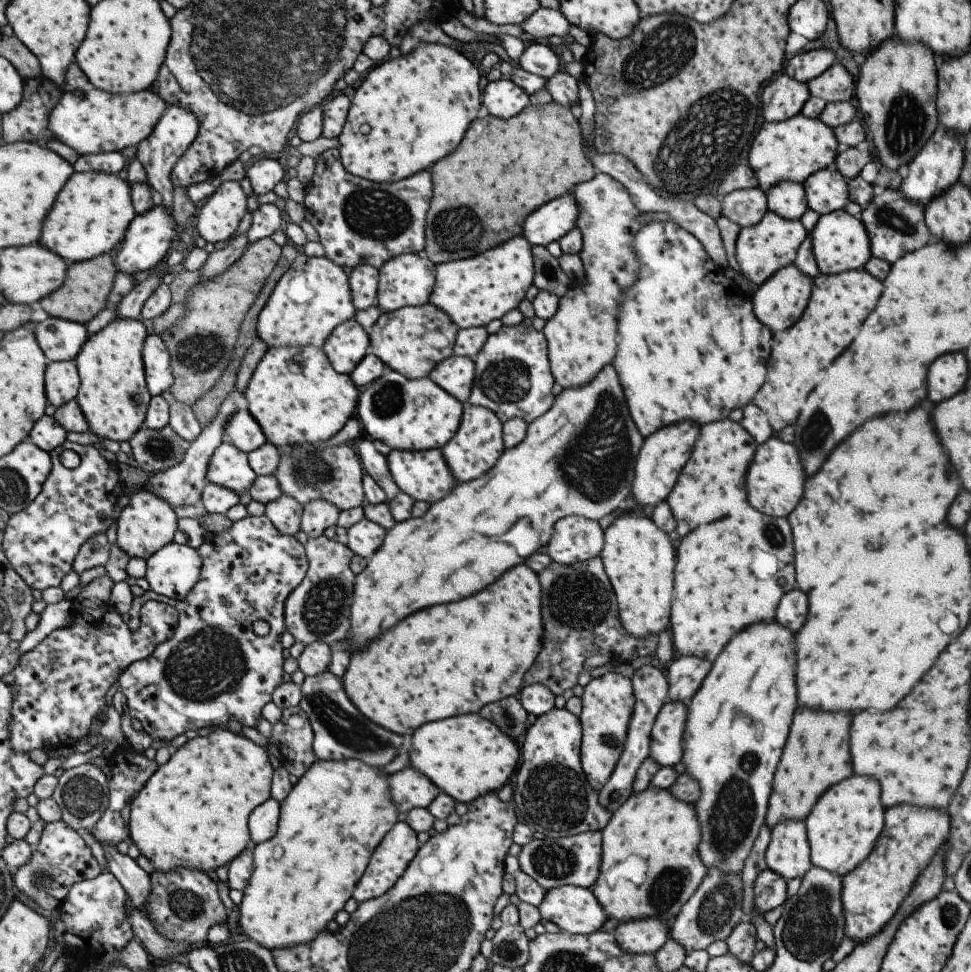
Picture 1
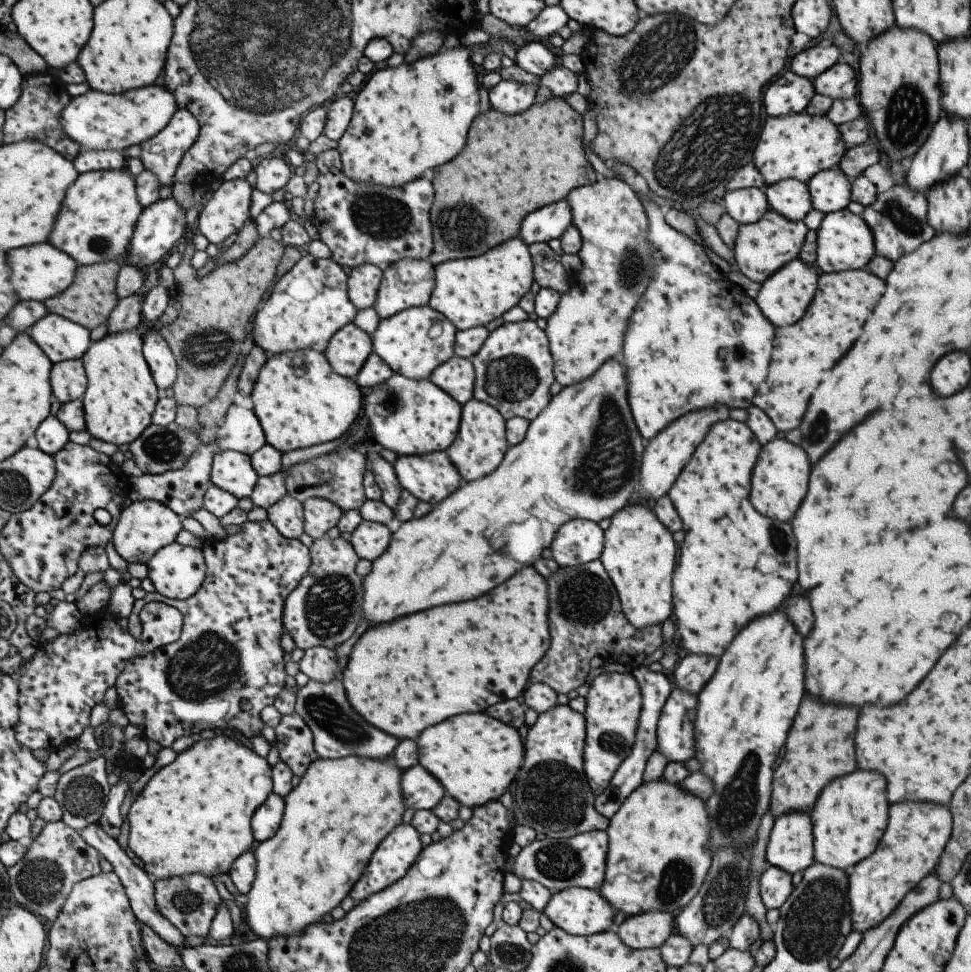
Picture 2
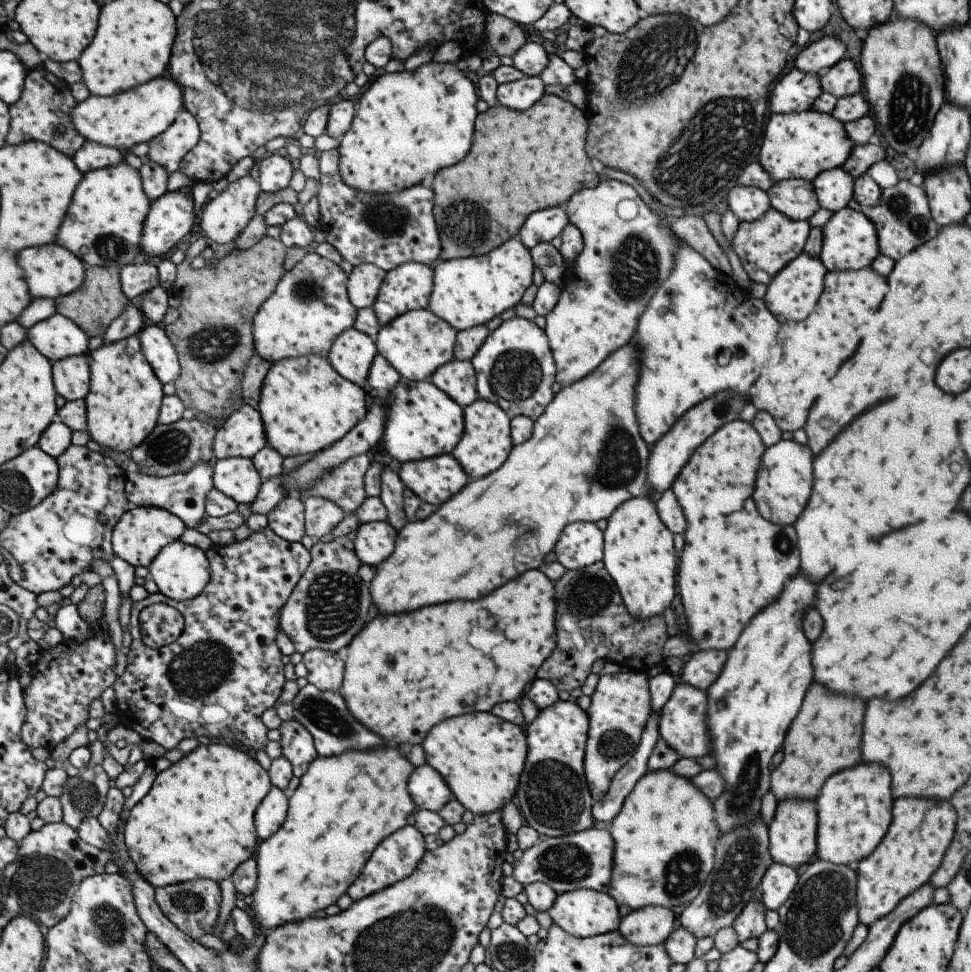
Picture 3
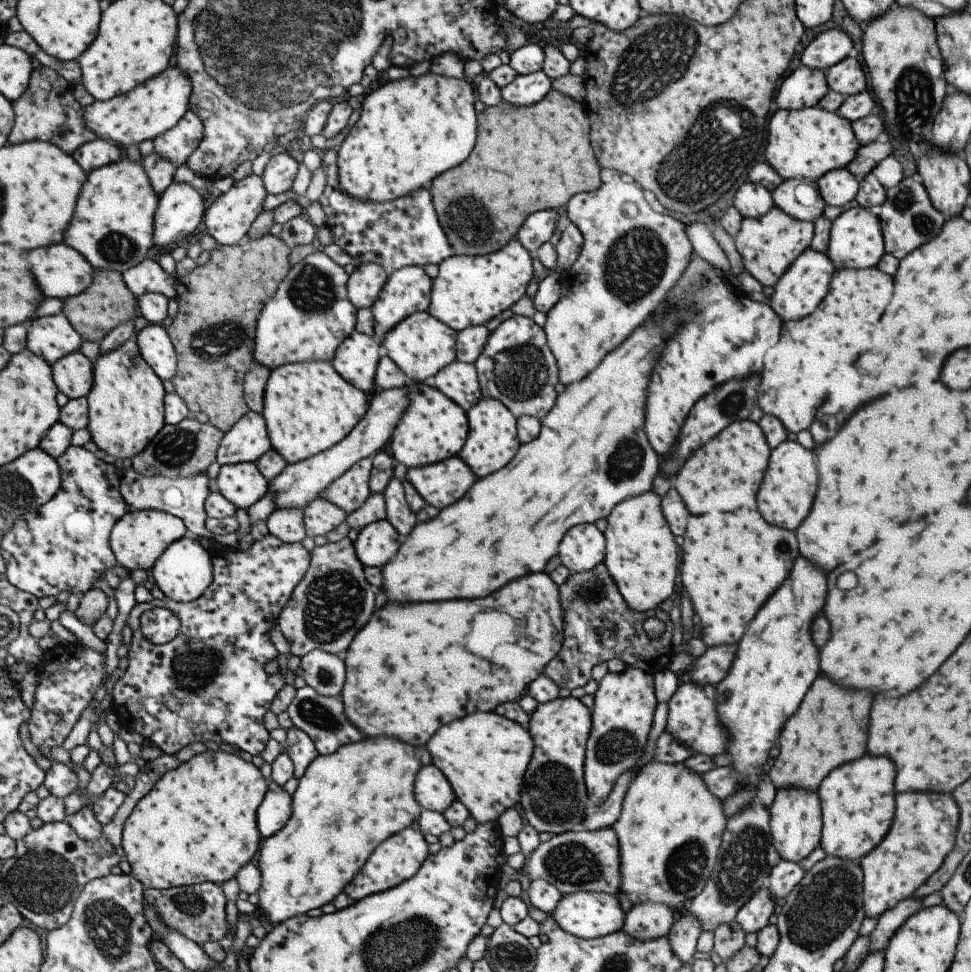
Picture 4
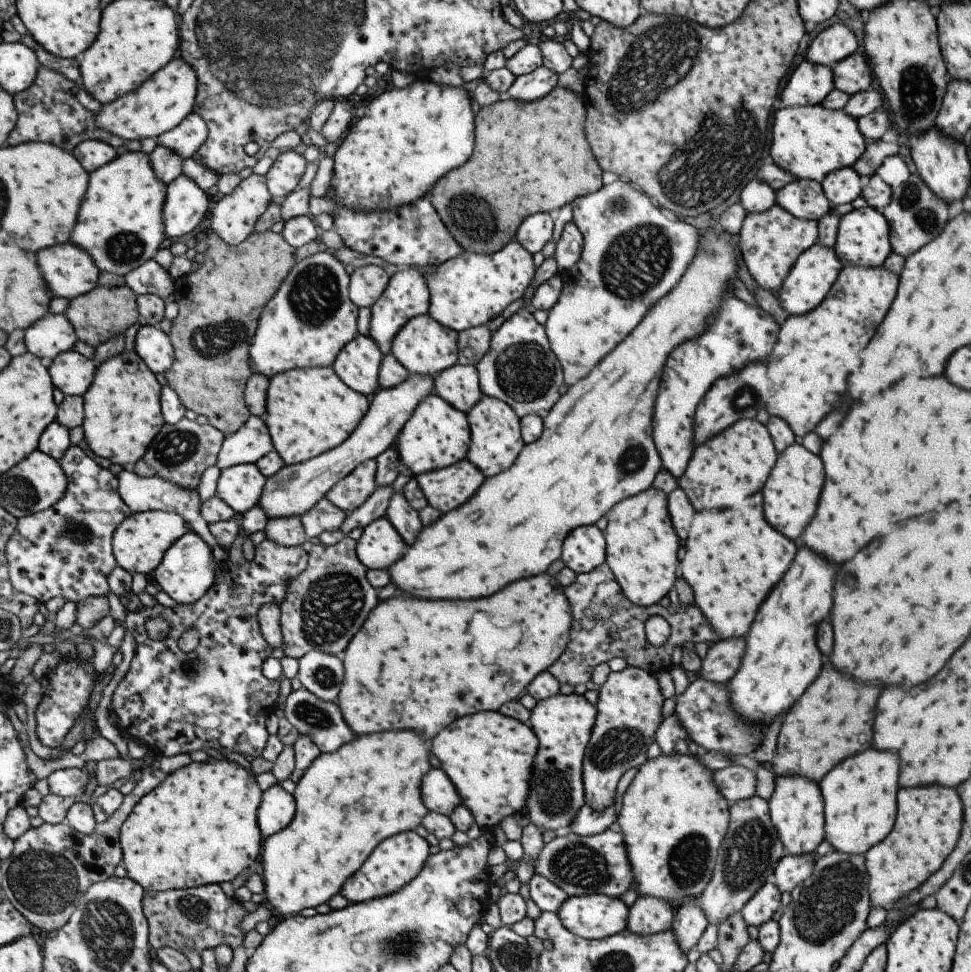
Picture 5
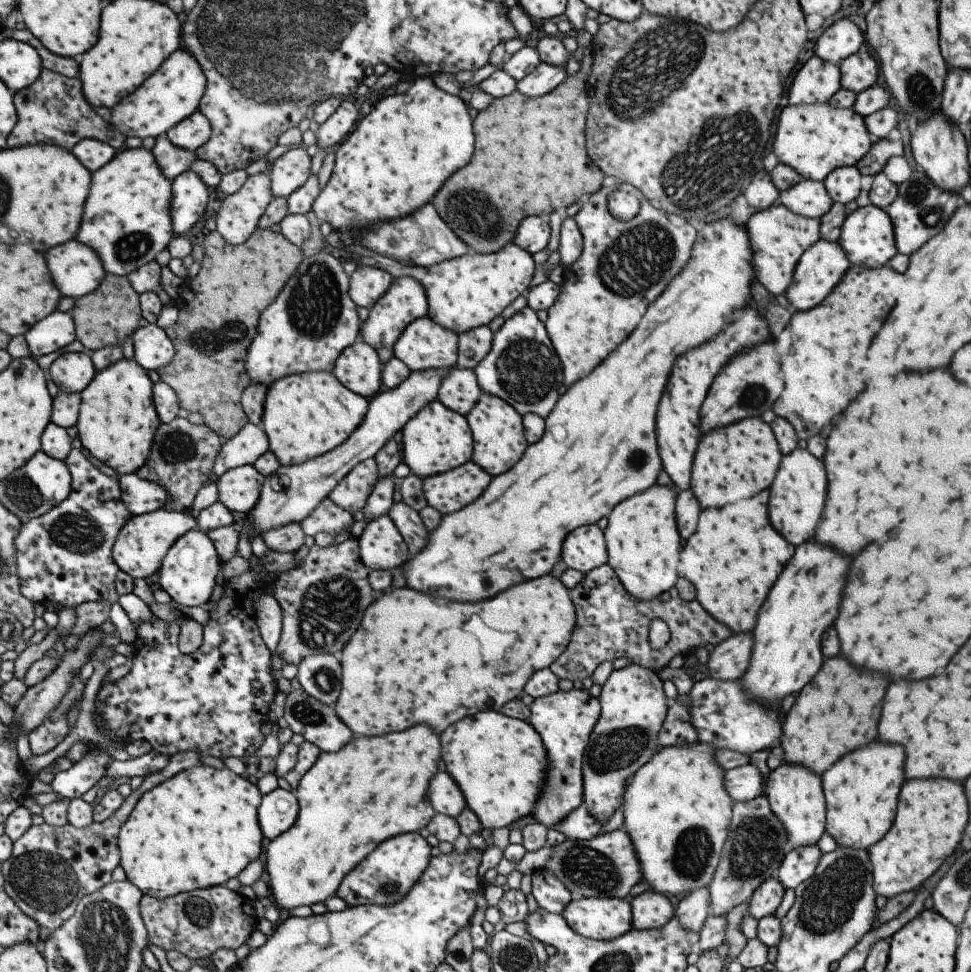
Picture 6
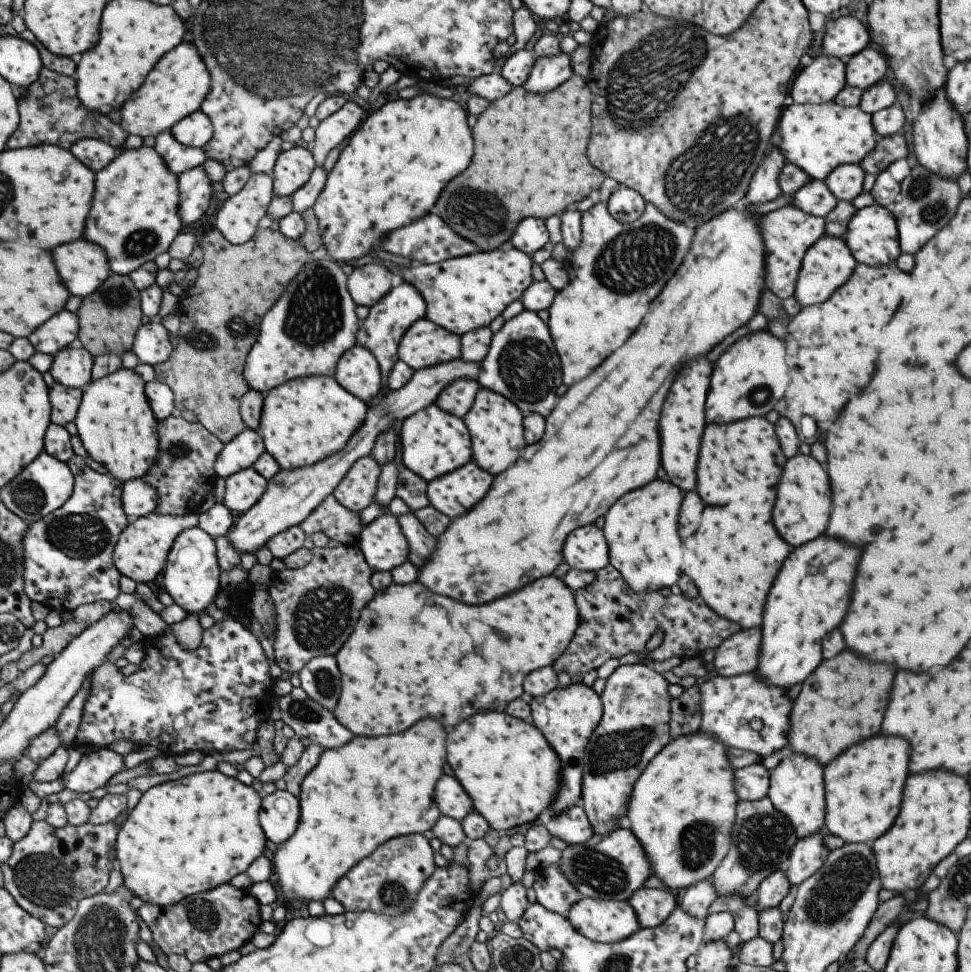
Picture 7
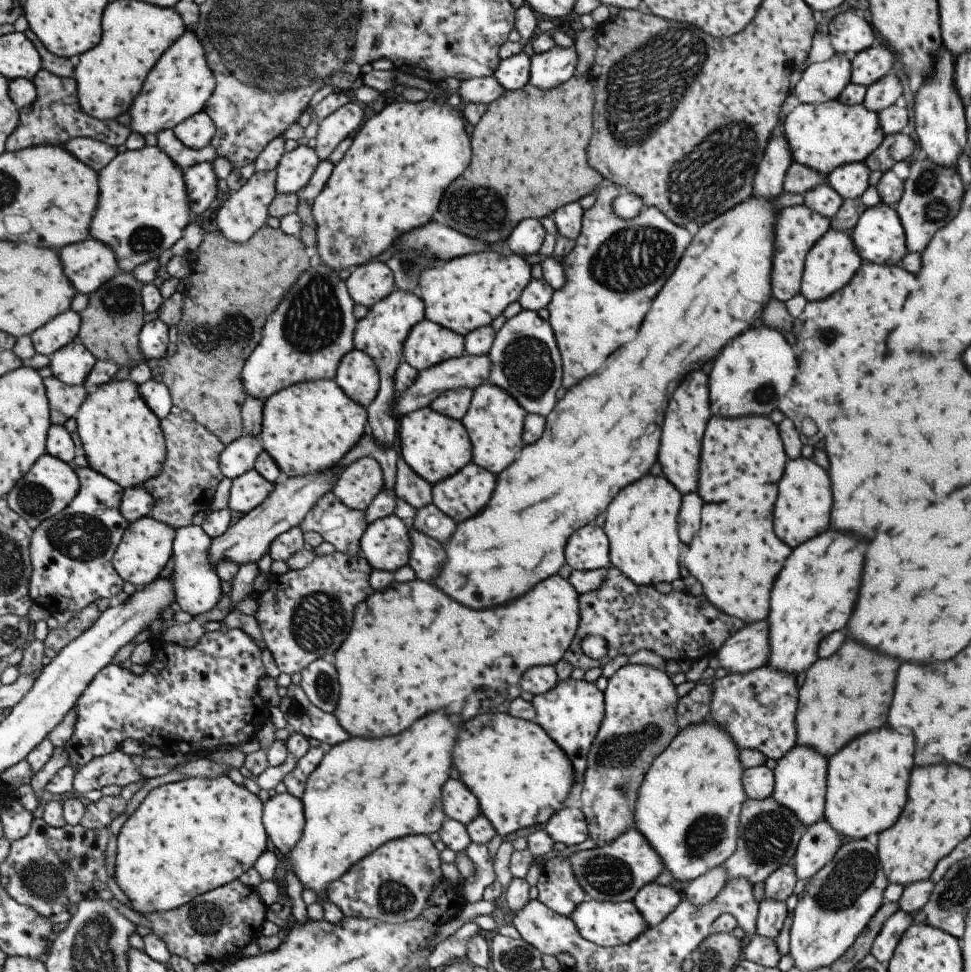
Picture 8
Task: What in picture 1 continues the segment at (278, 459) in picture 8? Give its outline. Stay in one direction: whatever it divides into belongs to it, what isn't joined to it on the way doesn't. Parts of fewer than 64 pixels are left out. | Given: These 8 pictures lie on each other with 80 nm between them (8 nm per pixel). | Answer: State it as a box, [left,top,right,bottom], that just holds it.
[243,345,359,450]

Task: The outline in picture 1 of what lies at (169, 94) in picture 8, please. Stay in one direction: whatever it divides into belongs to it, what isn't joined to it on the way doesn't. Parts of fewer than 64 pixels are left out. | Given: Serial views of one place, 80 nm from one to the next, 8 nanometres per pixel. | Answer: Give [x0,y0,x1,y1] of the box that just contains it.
[50,87,165,156]

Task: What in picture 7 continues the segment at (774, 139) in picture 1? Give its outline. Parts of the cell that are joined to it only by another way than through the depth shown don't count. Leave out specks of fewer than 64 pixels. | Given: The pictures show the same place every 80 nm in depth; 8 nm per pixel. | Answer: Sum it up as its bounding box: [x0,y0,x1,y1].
[777,101,878,181]

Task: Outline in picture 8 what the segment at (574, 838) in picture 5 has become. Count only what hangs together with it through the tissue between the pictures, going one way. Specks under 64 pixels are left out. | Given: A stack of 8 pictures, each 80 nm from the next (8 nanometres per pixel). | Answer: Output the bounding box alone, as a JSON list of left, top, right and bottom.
[568,828,664,901]

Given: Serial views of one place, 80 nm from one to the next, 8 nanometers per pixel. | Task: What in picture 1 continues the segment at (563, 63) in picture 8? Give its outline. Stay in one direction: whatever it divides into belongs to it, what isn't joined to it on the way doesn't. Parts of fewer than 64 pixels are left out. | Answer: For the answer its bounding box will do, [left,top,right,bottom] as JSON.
[480,80,529,118]

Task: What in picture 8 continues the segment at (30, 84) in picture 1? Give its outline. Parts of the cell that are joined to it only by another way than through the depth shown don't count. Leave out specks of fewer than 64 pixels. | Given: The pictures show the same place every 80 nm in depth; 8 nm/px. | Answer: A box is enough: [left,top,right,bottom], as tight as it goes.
[6,69,133,152]

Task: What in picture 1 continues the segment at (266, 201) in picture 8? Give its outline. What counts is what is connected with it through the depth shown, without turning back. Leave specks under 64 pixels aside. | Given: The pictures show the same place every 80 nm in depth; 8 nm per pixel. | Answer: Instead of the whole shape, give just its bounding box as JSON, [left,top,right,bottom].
[195,182,247,246]

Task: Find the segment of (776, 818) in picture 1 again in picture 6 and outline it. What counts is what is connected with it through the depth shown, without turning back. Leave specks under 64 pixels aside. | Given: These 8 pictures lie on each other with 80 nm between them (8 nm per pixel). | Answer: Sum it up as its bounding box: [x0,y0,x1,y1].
[780,656,889,776]

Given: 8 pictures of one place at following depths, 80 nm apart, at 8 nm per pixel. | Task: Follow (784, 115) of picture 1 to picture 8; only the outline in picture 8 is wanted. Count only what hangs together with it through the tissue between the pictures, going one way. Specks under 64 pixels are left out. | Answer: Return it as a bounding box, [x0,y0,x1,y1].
[792,53,850,105]

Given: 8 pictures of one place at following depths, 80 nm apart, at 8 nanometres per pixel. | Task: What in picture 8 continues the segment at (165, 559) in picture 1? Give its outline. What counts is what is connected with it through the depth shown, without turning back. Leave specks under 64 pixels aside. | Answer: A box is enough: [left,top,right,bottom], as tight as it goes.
[169,525,220,617]

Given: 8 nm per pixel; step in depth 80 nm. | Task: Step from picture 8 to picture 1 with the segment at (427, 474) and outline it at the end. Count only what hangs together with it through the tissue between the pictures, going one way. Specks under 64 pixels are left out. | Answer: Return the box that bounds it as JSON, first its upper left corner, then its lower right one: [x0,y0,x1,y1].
[354,364,463,451]

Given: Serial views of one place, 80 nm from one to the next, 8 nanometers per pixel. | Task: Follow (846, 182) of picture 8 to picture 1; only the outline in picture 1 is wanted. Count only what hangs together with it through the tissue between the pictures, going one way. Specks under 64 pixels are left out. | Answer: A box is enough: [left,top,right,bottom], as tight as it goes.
[803,168,848,215]

